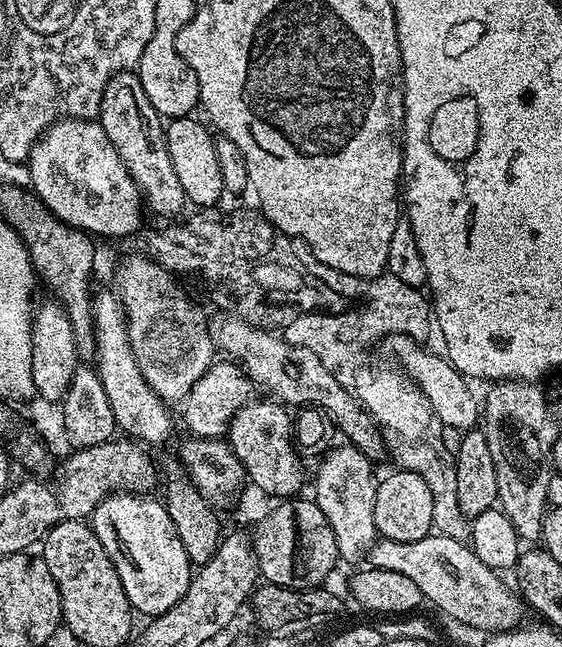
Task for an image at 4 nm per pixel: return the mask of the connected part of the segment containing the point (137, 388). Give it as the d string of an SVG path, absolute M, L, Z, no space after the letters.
M97 291L95 293L92 301L92 317L94 318L94 332L96 334L94 369L102 378L102 386L106 386L106 398L110 398L110 406L114 410L117 429L125 437L145 446L166 443L172 436L172 416L168 413L169 405L150 388L146 378L142 376L142 370L138 370L138 362L134 358L134 350L128 337L128 321L124 314L124 307L120 305L120 297L116 295L115 291Z

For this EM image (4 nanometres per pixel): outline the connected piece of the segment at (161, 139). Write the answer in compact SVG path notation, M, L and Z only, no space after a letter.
M135 71L120 72L110 78L102 94L98 123L102 130L106 130L106 138L110 138L114 150L118 150L126 170L134 178L147 211L149 208L156 216L176 216L186 208L182 185L178 182L178 174L174 174L174 165L170 163L170 150L166 150L165 121L156 113L154 106L150 106L150 98L146 98L146 90L142 90L142 82Z

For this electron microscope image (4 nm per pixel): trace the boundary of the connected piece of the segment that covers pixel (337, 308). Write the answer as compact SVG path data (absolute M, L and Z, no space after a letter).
M209 208L194 212L184 224L170 226L162 230L140 229L133 235L132 242L141 255L152 259L156 264L173 275L200 274L209 285L208 294L219 311L237 316L256 328L268 331L283 330L297 316L304 316L312 311L329 311L342 313L349 309L349 297L341 295L336 288L318 279L311 269L304 264L292 246L291 237L280 232L263 216L252 210L220 212L221 209Z

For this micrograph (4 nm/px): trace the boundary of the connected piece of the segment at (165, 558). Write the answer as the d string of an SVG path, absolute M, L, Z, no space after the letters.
M121 492L109 494L98 507L93 510L90 523L98 542L102 542L102 550L110 554L110 562L114 562L114 570L122 580L122 590L126 590L126 598L133 609L145 618L153 618L166 614L168 610L186 594L192 582L194 565L189 560L182 542L178 538L178 530L174 530L174 522L170 522L170 514L159 499L148 500L147 495Z

